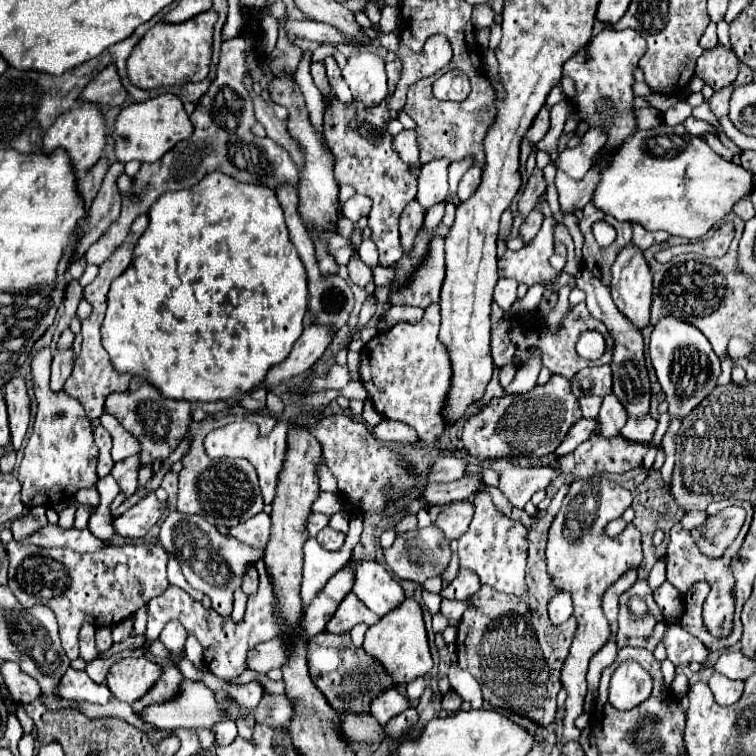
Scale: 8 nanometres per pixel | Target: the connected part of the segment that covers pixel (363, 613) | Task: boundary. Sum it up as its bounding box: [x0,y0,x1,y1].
[326,593,380,635]

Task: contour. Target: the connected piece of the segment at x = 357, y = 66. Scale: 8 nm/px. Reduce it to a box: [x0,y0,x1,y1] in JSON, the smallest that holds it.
[342,49,388,107]

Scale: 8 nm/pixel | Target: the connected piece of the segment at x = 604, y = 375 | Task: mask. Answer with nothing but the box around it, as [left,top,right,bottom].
[576,365,612,397]

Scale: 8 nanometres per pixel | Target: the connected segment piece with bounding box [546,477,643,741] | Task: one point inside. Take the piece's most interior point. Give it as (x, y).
(583, 560)

